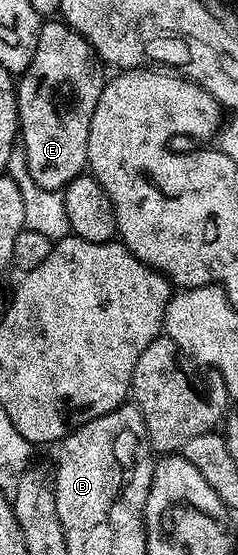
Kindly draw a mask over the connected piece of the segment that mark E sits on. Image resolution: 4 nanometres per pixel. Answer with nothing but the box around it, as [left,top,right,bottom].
[16,19,105,191]

